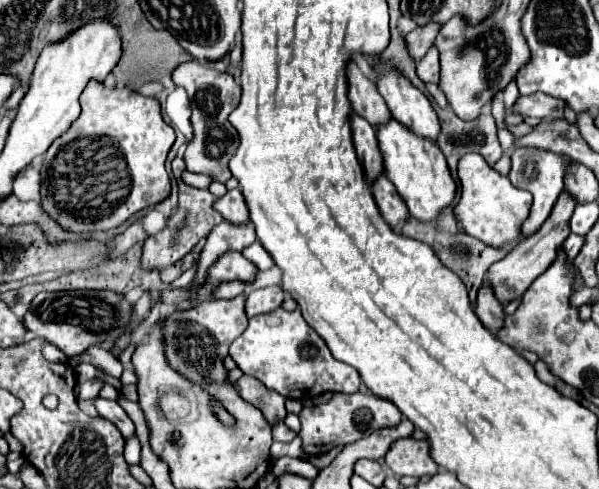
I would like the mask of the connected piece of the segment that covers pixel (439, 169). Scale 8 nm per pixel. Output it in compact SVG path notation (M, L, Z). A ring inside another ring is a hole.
M390 118L386 124L376 126L376 136L384 160L384 174L390 178L390 182L406 202L410 216L422 222L434 220L440 210L454 200L456 194L456 182L450 176L446 158L442 156L440 148L428 138L414 134L408 126L398 124L398 120L394 118Z

